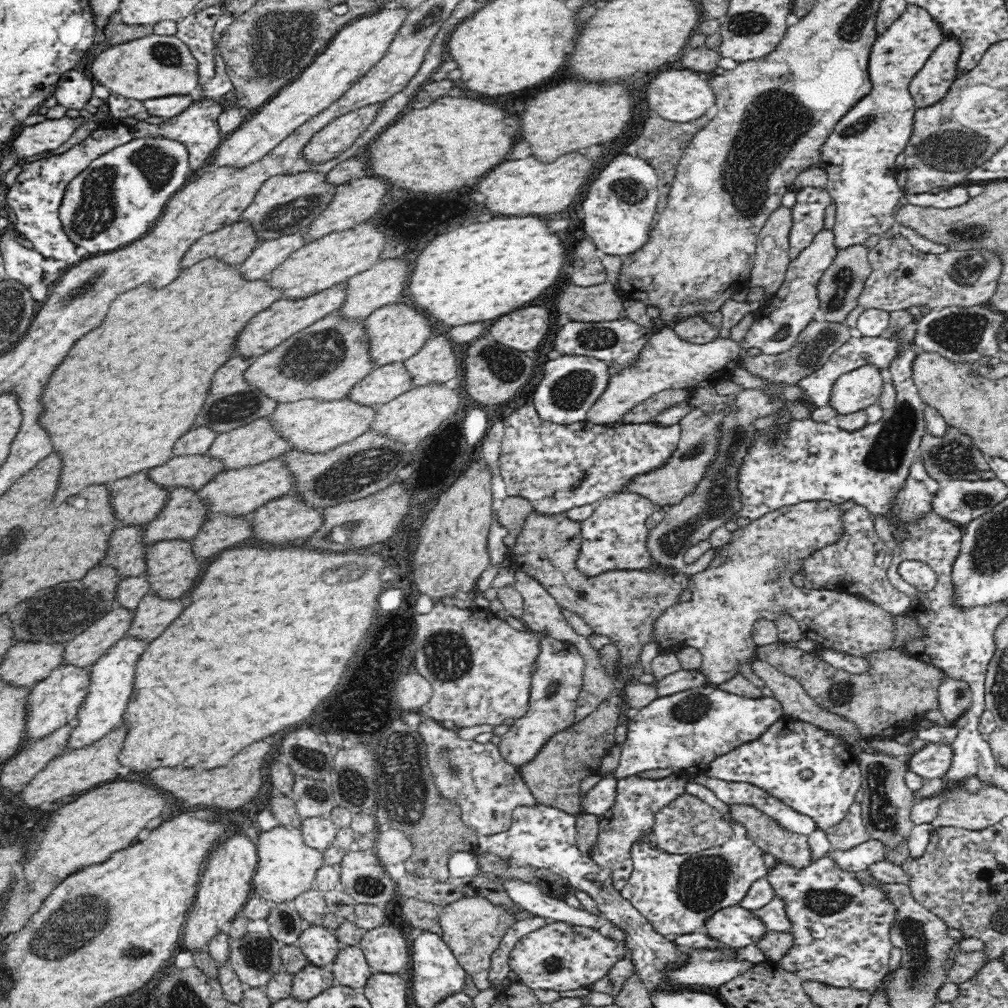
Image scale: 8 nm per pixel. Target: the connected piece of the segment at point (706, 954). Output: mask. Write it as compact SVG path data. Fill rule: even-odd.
M736 949L718 950L688 950L692 953L692 960L682 970L674 970L668 976L669 984L673 986L698 986L717 990L721 984L730 980L742 969L747 969L750 962L736 962L733 960ZM720 957L720 960L717 958Z

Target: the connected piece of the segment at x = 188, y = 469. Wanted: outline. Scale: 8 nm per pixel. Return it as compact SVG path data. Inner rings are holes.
M207 452L174 456L164 464L150 469L150 475L168 488L190 485L200 490L225 469L226 463L221 458Z

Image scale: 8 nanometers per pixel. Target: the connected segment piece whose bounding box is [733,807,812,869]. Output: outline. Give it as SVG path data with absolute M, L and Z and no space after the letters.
M733 807L733 814L771 859L786 862L796 869L812 865L806 836L786 831L754 808Z

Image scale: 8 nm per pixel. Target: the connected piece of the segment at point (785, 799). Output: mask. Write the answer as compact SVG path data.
M789 716L782 717L756 740L713 760L705 775L759 788L784 807L814 820L822 832L847 816L861 786L861 770L853 752L812 723Z

